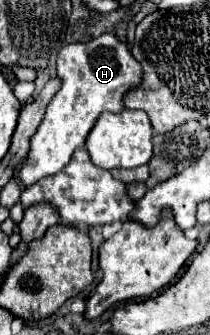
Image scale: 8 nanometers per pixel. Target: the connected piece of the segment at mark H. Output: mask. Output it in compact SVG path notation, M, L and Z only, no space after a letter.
M111 32L85 44L67 44L61 48L57 54L57 72L63 80L61 90L49 102L43 122L31 136L29 154L19 168L19 182L23 188L29 188L33 182L65 168L73 152L85 146L97 118L103 112L121 112L125 108L125 92L141 84L141 66L131 56L129 46L119 42Z

